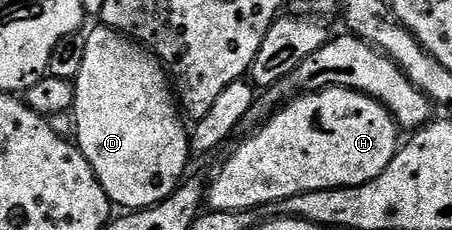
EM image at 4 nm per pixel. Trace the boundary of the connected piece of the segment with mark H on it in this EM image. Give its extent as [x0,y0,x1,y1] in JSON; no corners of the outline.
[205,86,401,212]

